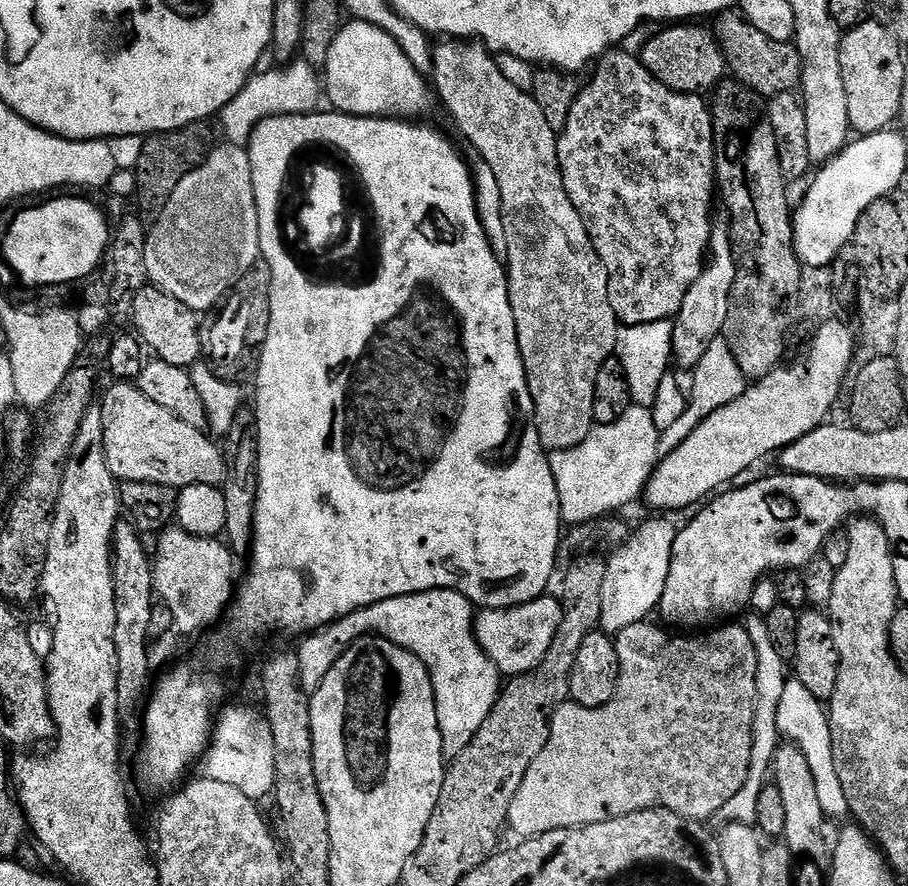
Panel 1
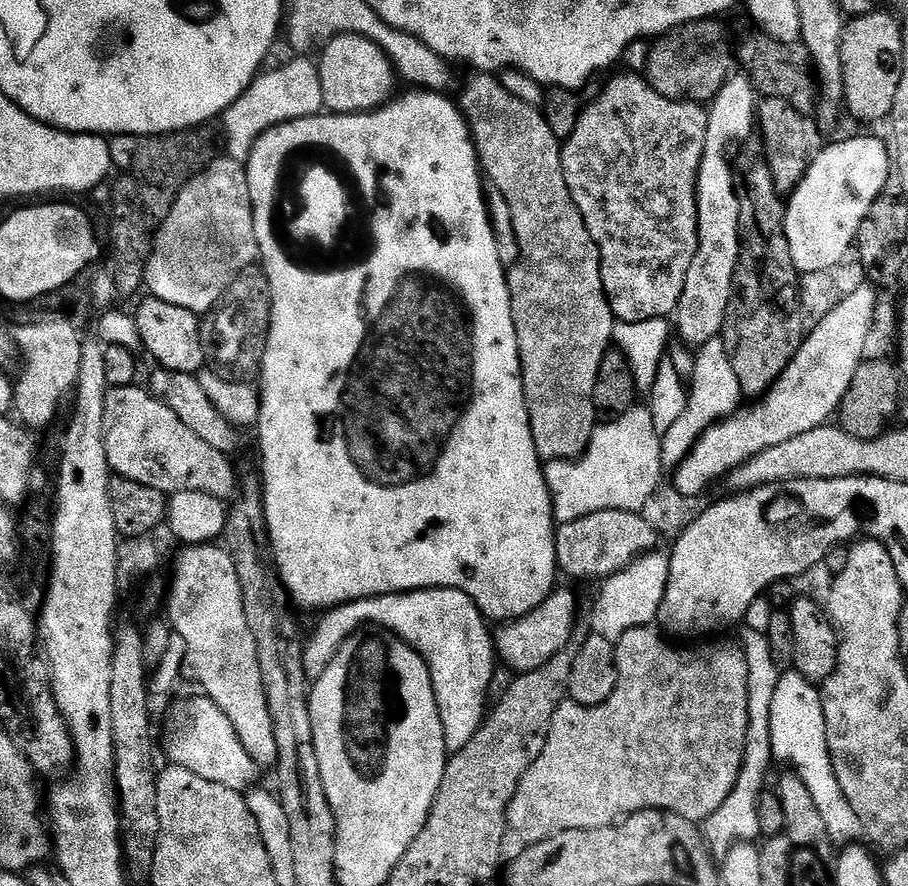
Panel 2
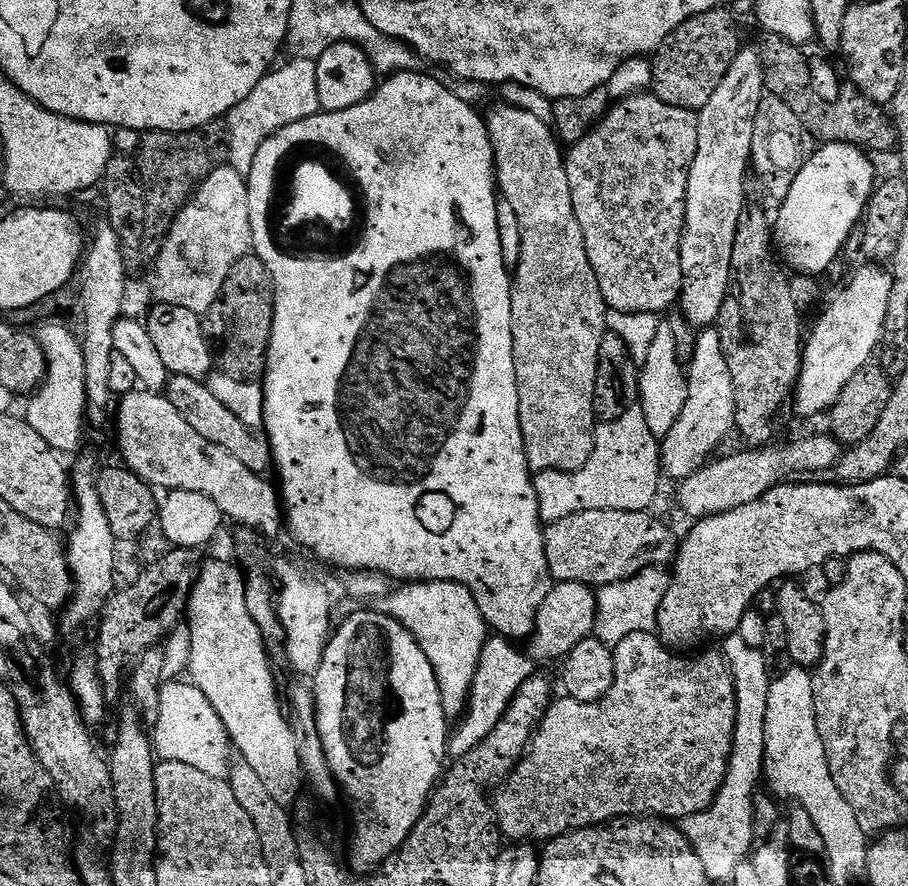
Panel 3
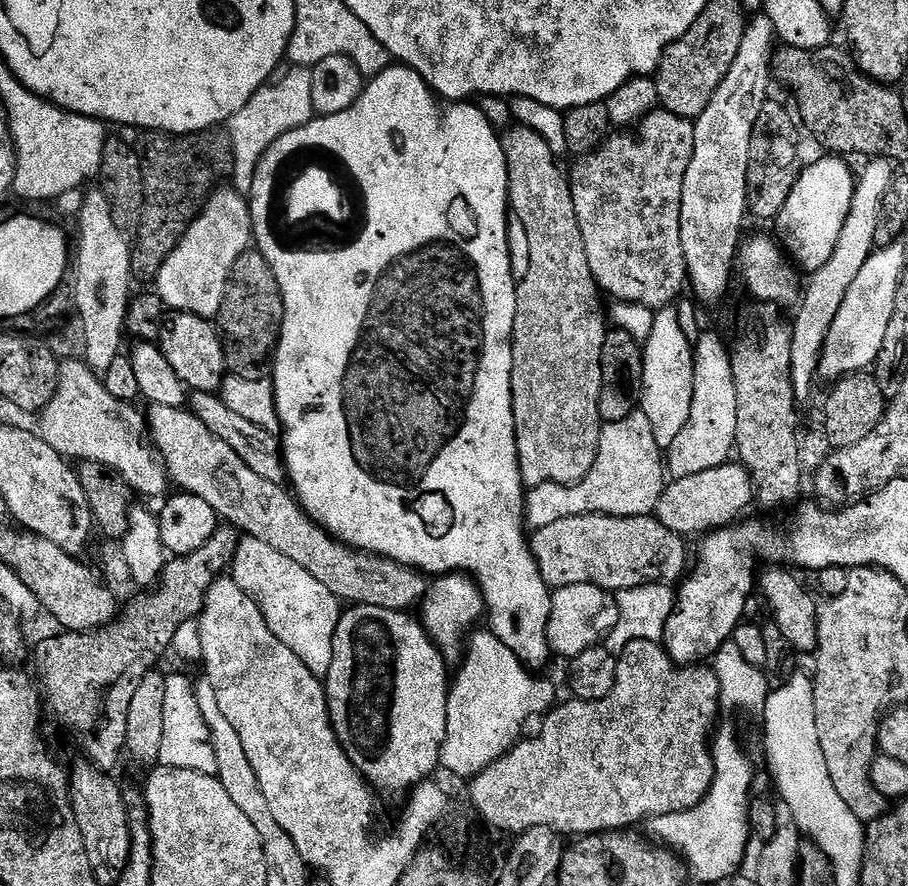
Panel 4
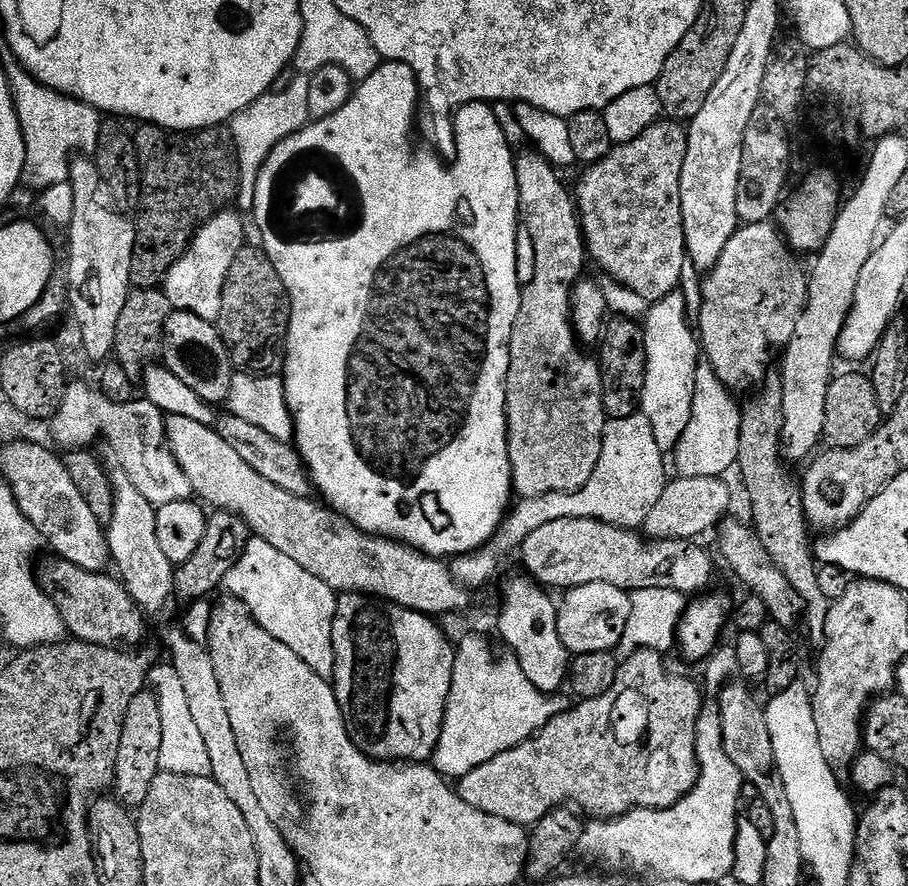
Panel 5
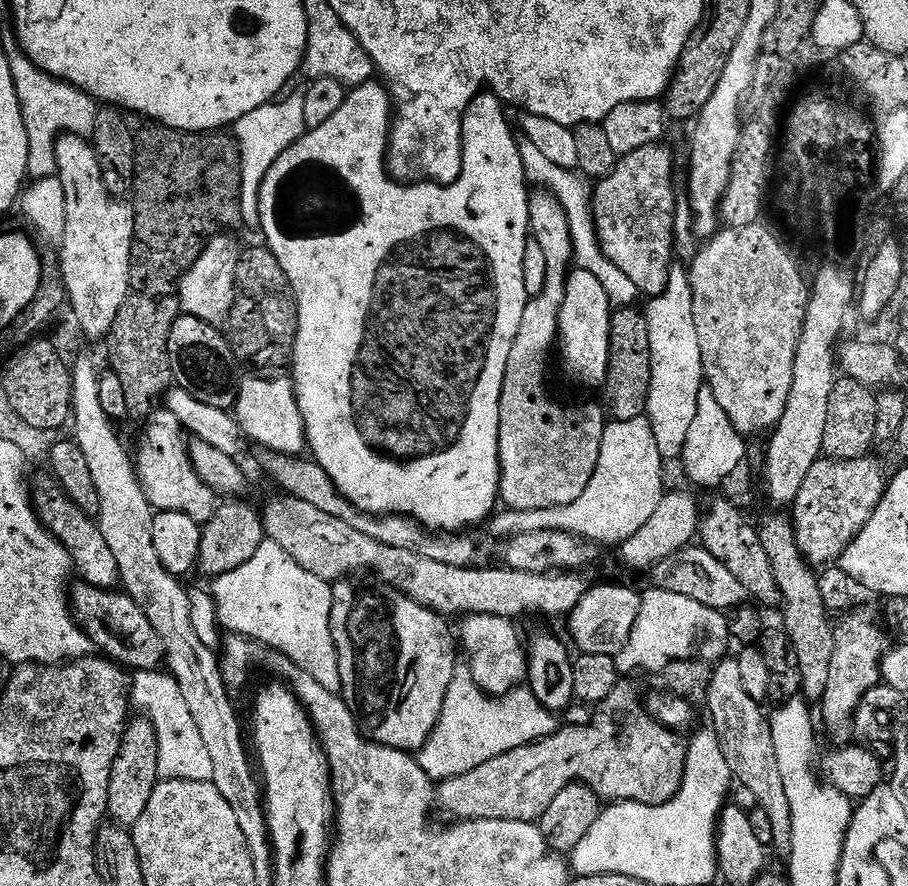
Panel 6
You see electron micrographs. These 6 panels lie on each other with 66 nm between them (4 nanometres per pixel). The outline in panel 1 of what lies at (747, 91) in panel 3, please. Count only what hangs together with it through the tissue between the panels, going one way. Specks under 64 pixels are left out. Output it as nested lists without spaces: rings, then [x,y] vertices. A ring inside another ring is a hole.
[[[713,227],[710,255],[699,278],[690,286],[686,298],[680,307],[680,313],[674,318],[672,330],[672,355],[675,363],[680,363],[688,370],[706,358],[706,350],[710,350],[710,342],[721,339],[726,314],[732,301],[732,287],[736,277],[736,257],[732,250],[732,237],[727,227]]]

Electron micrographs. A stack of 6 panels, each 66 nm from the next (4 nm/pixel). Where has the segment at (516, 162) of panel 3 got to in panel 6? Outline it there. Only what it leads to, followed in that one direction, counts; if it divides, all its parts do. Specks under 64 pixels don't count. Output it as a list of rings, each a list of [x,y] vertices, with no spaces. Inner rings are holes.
[[[546,190],[533,191],[528,202],[530,210],[528,227],[531,239],[536,240],[538,246],[542,246],[542,254],[545,255],[545,287],[537,296],[529,299],[526,314],[522,314],[522,326],[518,326],[518,338],[514,338],[514,346],[510,346],[510,358],[506,362],[506,374],[502,382],[502,394],[498,406],[498,458],[500,459],[498,496],[503,503],[504,501],[507,503],[505,505],[511,511],[517,512],[570,505],[582,495],[582,490],[590,486],[590,478],[594,478],[606,423],[606,413],[599,403],[588,404],[585,408],[567,408],[548,393],[548,359],[554,356],[554,349],[558,344],[564,287],[574,261],[571,247],[560,248],[561,225],[559,228],[555,218],[544,213],[544,208],[548,212],[555,213],[558,208],[556,197]]]

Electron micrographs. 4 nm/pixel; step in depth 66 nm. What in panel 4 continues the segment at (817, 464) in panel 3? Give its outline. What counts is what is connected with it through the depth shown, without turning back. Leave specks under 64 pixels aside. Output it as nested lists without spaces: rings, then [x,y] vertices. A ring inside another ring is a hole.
[[[729,462],[714,466],[714,470],[705,470],[703,474],[690,474],[690,478],[672,480],[660,495],[658,519],[662,526],[674,530],[679,536],[691,538],[695,532],[707,534],[737,523],[753,500],[752,475],[743,464]]]

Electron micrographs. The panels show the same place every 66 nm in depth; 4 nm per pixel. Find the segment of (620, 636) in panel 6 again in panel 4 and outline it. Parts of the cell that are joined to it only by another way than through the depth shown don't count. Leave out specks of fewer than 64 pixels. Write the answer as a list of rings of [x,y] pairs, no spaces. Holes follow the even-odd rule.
[[[562,586],[552,592],[552,609],[548,623],[548,645],[558,657],[573,658],[584,650],[607,641],[610,630],[618,626],[618,606],[613,593],[598,586]]]

